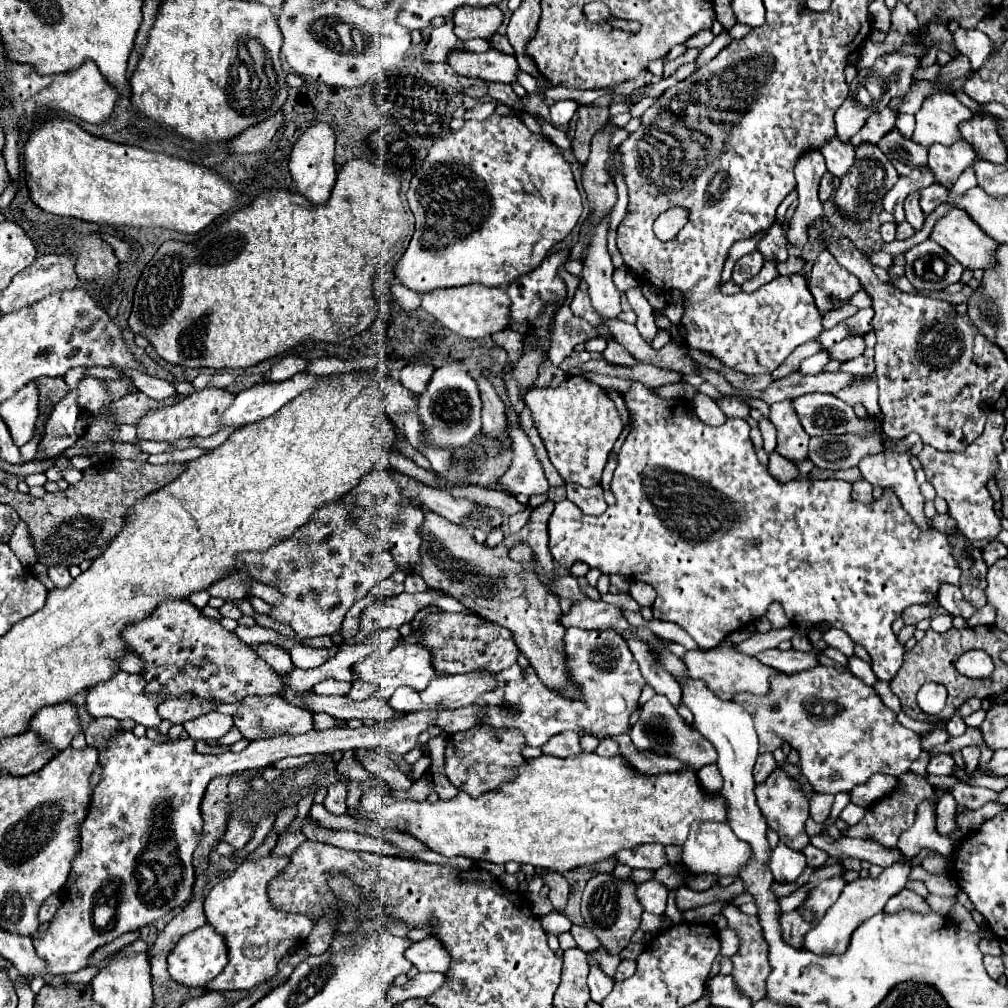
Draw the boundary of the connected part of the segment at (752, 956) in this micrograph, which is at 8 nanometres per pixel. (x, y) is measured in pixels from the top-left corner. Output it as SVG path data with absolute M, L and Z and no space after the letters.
M726 906L722 910L722 914L726 916L728 920L728 926L736 932L738 940L740 940L740 948L738 952L732 956L732 962L734 962L734 970L732 970L732 978L734 982L738 984L738 988L752 1000L752 1002L758 1002L766 996L766 978L768 978L768 972L772 970L768 966L768 942L764 938L764 930L760 926L760 920L758 916L748 916L748 914L742 914L736 906Z

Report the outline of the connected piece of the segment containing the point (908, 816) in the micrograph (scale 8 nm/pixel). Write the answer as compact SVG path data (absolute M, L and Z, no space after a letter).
M904 772L900 778L898 778L898 790L894 790L892 794L872 802L868 808L866 808L866 814L864 818L850 826L850 830L846 832L846 836L858 836L862 840L868 840L868 836L874 840L874 842L880 842L882 846L886 848L896 848L898 846L898 838L902 832L906 832L914 818L916 818L916 810L920 806L920 802L924 800L934 800L934 790L930 786L930 782L926 780L926 776L918 776L914 772Z

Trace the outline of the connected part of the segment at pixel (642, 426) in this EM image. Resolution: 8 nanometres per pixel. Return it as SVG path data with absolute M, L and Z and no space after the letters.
M638 380L630 382L630 390L626 394L622 394L622 398L628 404L630 414L632 414L632 430L630 430L626 442L622 444L622 448L618 452L618 464L616 464L616 470L614 470L612 492L616 496L616 504L608 506L608 510L600 516L586 516L586 514L582 514L582 510L578 506L570 504L568 500L558 502L552 516L550 516L550 522L548 522L550 552L552 552L554 560L566 570L570 570L574 566L574 562L580 560L580 562L586 562L590 568L598 568L602 574L622 572L632 580L636 578L636 580L652 584L656 594L658 594L656 602L652 604L654 618L676 622L698 642L698 646L702 650L716 648L718 642L724 636L738 630L738 626L748 626L756 618L764 616L768 606L772 602L778 602L778 604L782 604L782 608L784 608L784 612L786 612L786 616L790 618L792 624L828 622L834 628L840 628L840 630L848 632L850 638L856 644L862 644L864 650L870 654L874 674L880 680L890 682L894 678L894 674L898 672L898 668L902 666L902 660L886 660L886 640L894 638L892 622L896 618L900 618L902 610L912 606L912 604L934 602L940 582L958 584L960 570L952 570L954 568L952 558L950 558L952 552L950 552L950 544L948 544L946 536L942 532L934 530L934 528L922 534L916 528L916 524L906 516L902 504L896 500L892 490L884 490L882 500L874 500L872 504L862 504L862 502L852 500L852 484L842 482L842 480L806 480L804 478L804 480L790 480L786 484L778 484L768 474L768 470L758 462L752 440L750 440L750 424L742 418L730 418L728 416L722 426L708 426L694 412L688 412L688 402L686 400L682 400L682 398L668 398L666 400L656 392L656 388L646 386Z

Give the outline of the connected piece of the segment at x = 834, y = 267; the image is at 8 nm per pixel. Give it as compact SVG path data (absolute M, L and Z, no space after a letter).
M820 252L818 260L812 266L808 288L820 312L828 312L836 308L830 298L848 300L854 292L860 290L860 280L844 270L830 252Z

